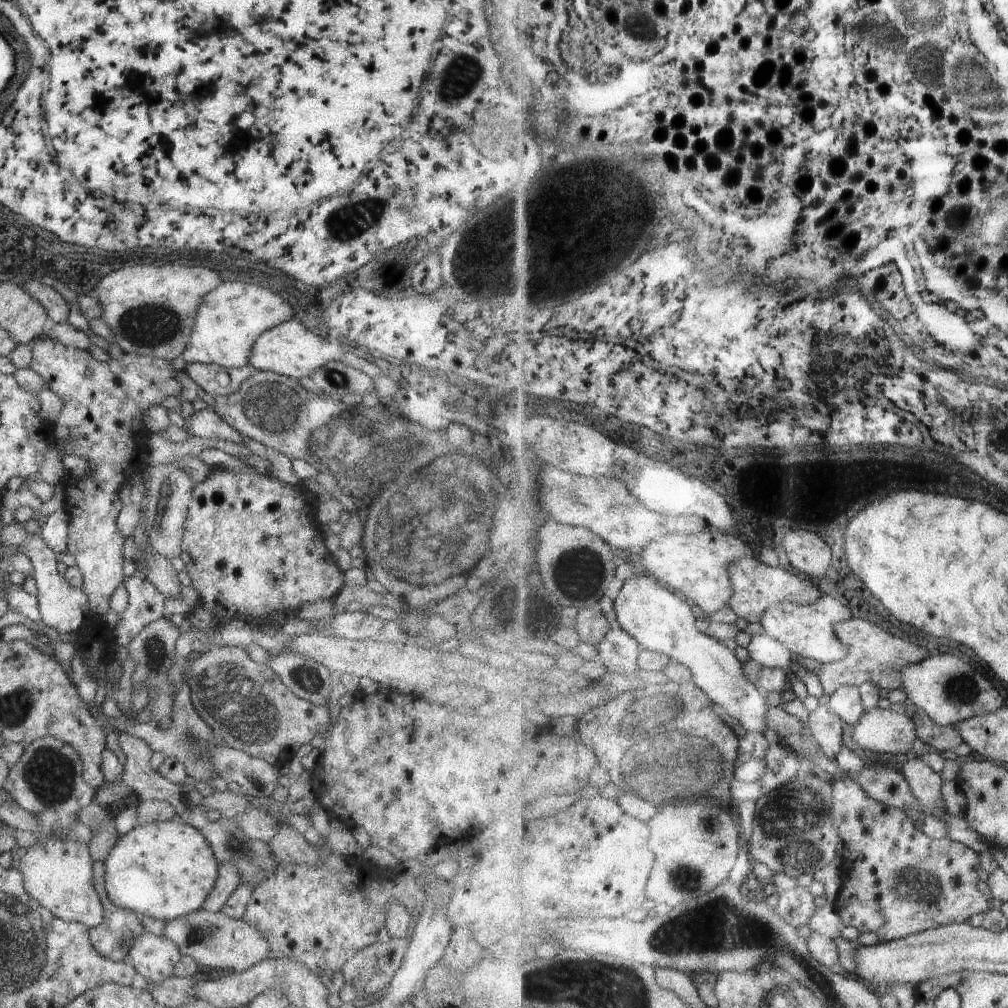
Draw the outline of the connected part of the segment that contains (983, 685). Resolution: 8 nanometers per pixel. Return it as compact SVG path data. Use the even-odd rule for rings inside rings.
M938 654L928 660L907 665L902 670L903 690L906 695L923 709L934 723L956 728L963 720L1002 710L1006 698L994 686L984 672L974 668L968 660L954 654Z

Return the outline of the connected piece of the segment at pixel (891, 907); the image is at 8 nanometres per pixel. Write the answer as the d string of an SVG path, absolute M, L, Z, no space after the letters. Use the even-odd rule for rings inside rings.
M846 775L840 781L834 779L833 783L835 788L834 820L836 820L835 824L838 824L838 832L842 832L844 846L848 846L848 854L846 854L844 866L839 868L844 874L844 888L842 888L840 898L836 904L841 912L845 926L854 926L861 934L874 932L877 942L894 942L894 940L908 938L908 936L927 931L928 929L935 929L952 923L969 923L972 916L986 914L991 909L988 897L978 886L980 876L982 876L982 856L980 856L979 852L976 852L970 846L966 846L966 844L962 844L962 842L954 841L948 836L940 840L930 838L928 834L924 834L922 830L920 831L916 828L914 825L915 821L904 812L904 809L889 807L882 801L878 801L870 796L861 782L853 775Z

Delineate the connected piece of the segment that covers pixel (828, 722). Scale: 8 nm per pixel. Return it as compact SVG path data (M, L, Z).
M825 706L819 707L810 715L809 723L813 736L827 752L826 756L836 760L836 755L844 744L844 720Z

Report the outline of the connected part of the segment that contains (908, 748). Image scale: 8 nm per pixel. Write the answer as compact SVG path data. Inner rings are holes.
M876 707L867 711L855 726L854 740L864 751L872 753L910 754L918 740L916 724L910 716Z

